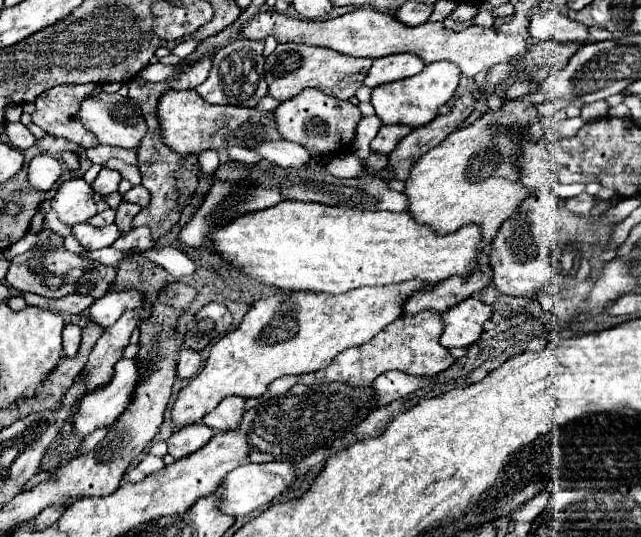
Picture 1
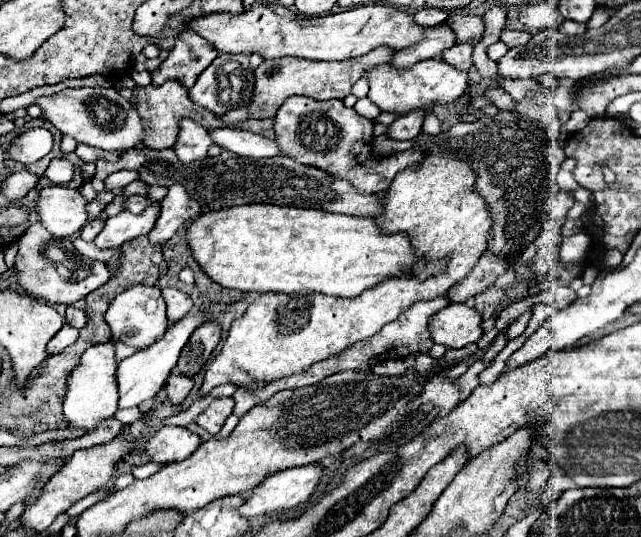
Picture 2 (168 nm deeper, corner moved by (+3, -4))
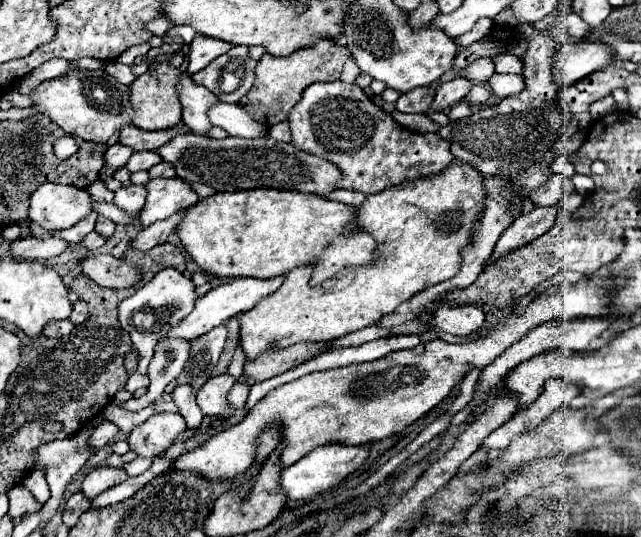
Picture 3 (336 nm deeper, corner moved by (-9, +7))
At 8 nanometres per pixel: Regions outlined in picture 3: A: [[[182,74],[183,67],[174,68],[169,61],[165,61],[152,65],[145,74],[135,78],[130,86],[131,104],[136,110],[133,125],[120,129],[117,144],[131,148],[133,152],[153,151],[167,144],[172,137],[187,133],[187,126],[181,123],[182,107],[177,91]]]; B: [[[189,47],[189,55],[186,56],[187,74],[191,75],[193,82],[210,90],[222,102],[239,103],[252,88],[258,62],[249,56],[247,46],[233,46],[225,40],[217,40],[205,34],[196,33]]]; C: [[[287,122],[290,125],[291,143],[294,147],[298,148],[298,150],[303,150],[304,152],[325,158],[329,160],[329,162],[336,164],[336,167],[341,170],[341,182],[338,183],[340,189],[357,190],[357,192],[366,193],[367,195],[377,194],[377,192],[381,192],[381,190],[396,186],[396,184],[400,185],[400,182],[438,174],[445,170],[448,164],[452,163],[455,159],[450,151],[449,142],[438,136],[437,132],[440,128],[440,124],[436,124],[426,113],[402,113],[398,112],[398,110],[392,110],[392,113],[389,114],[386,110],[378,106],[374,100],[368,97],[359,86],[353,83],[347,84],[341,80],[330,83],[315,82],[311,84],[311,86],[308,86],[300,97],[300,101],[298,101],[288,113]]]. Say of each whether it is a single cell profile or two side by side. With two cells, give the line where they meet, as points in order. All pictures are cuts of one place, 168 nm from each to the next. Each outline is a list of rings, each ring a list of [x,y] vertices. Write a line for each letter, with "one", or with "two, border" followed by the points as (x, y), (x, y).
A: two, border (180, 124), (167, 129), (155, 130), (142, 129), (132, 125)
B: two, border (233, 46), (212, 60), (191, 75)
C: two, border (390, 113), (395, 121), (410, 130), (436, 133)

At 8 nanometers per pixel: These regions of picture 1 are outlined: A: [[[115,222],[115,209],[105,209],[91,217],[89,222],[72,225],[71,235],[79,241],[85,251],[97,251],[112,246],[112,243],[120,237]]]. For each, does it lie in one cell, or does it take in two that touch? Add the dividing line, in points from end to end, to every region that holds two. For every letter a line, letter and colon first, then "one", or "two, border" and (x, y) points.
A: two, border (88, 222), (97, 227), (114, 223)

